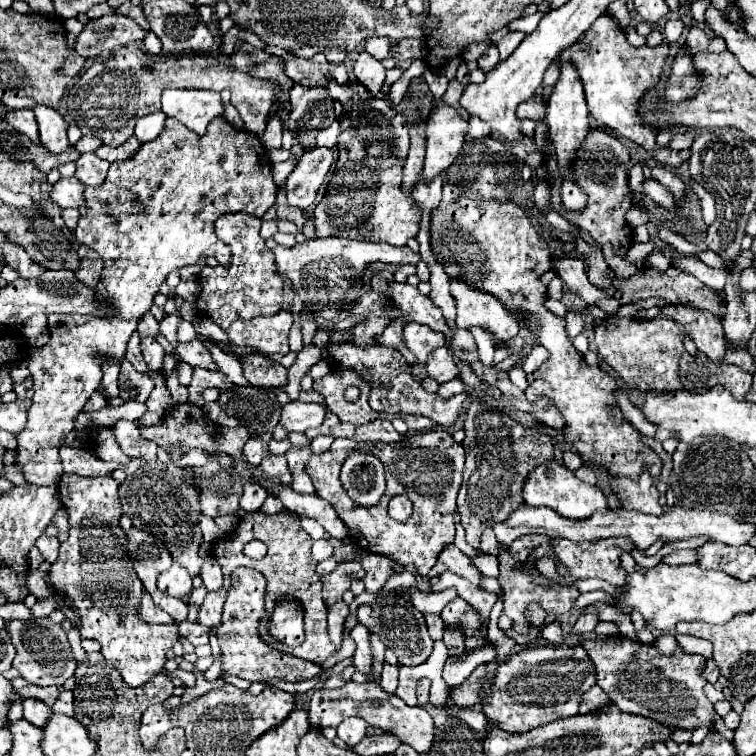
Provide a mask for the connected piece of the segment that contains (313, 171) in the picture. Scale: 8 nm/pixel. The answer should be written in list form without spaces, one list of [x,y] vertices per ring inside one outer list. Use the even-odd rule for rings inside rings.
[[[313,148],[305,152],[295,166],[293,174],[289,174],[285,188],[287,188],[287,202],[301,210],[313,206],[319,186],[333,164],[333,150],[331,148]],[[293,176],[299,182],[293,182]]]

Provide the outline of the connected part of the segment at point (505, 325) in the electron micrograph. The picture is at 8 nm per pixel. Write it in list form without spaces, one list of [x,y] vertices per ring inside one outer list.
[[[451,280],[451,296],[457,304],[459,328],[479,326],[483,330],[489,330],[499,342],[509,342],[515,338],[515,332],[519,332],[517,320],[509,316],[501,302],[489,298],[489,294],[479,294],[479,290],[465,286],[465,282]]]

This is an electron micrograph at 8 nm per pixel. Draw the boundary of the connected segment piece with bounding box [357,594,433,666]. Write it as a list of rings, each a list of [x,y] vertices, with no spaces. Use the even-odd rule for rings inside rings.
[[[391,594],[387,598],[379,598],[373,606],[363,604],[357,612],[357,620],[363,626],[367,626],[369,632],[377,634],[381,638],[381,642],[395,652],[401,666],[419,666],[433,652],[433,640],[427,632],[427,624],[425,624],[423,614],[413,604],[401,600],[399,596]]]

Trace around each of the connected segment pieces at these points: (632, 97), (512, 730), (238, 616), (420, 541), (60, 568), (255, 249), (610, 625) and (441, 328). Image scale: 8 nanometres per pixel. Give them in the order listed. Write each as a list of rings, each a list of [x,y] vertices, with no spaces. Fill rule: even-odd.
[[[607,14],[597,18],[597,22],[585,32],[585,40],[591,44],[591,50],[583,52],[579,46],[567,48],[559,54],[561,56],[559,66],[565,64],[567,60],[577,66],[577,72],[585,86],[591,116],[597,122],[611,128],[615,134],[643,146],[663,166],[679,166],[687,162],[691,158],[691,150],[673,150],[669,146],[659,146],[655,126],[651,126],[639,116],[639,100],[645,96],[647,90],[657,86],[663,74],[665,60],[669,56],[669,44],[663,42],[655,48],[651,46],[635,48],[627,42],[625,32]]]
[[[529,646],[513,652],[503,664],[497,666],[495,676],[489,682],[489,694],[483,698],[483,714],[489,724],[509,734],[523,734],[537,726],[545,726],[549,722],[577,716],[577,706],[581,696],[595,684],[595,670],[585,654],[583,646]]]
[[[237,568],[231,576],[231,590],[223,610],[223,624],[217,628],[219,646],[223,652],[223,672],[235,674],[249,682],[265,682],[271,678],[281,678],[287,682],[303,682],[317,678],[323,670],[313,662],[299,660],[295,656],[277,652],[269,648],[257,636],[259,620],[263,618],[263,598],[265,598],[265,578],[255,568]]]
[[[425,432],[409,436],[395,444],[383,444],[383,442],[355,442],[349,438],[337,438],[331,444],[331,450],[311,456],[305,462],[305,472],[311,476],[315,492],[331,502],[337,516],[343,520],[343,524],[349,528],[349,534],[357,546],[361,546],[367,552],[387,556],[403,566],[413,564],[421,576],[427,576],[427,572],[433,568],[433,562],[437,562],[437,554],[443,546],[451,544],[455,538],[455,510],[457,510],[457,492],[461,486],[461,474],[463,474],[463,462],[465,462],[465,450],[461,444],[457,444],[449,432]],[[351,452],[367,452],[377,456],[385,466],[385,494],[375,506],[359,506],[355,504],[347,492],[343,490],[343,484],[339,480],[341,464],[351,456]],[[395,494],[407,494],[415,508],[415,526],[407,526],[405,522],[397,522],[387,514],[387,502]]]
[[[63,474],[59,480],[59,496],[63,506],[69,512],[69,540],[61,544],[61,558],[57,564],[51,566],[49,570],[49,580],[53,588],[61,594],[65,594],[75,608],[81,614],[81,636],[83,638],[93,638],[101,644],[101,654],[105,660],[109,660],[123,676],[125,684],[131,688],[143,686],[149,682],[167,662],[165,652],[173,648],[173,644],[179,640],[177,634],[177,624],[169,626],[153,626],[135,616],[137,606],[143,596],[143,586],[137,574],[133,574],[133,566],[129,566],[129,554],[125,554],[125,532],[119,526],[119,518],[123,514],[121,510],[121,498],[117,494],[119,482],[111,476],[93,476],[93,478],[83,478],[77,474]]]
[[[225,214],[215,222],[215,232],[225,244],[231,246],[233,262],[229,268],[223,266],[203,266],[199,272],[199,298],[197,310],[199,314],[211,318],[223,330],[231,326],[237,318],[243,316],[273,316],[283,306],[283,288],[285,280],[277,274],[275,256],[267,250],[263,238],[259,236],[261,220],[247,214]]]
[[[600,621],[599,626],[595,628],[595,634],[601,638],[605,638],[607,636],[615,636],[620,634],[620,632],[617,624],[613,622]]]
[[[399,282],[389,284],[389,290],[391,290],[393,300],[401,308],[401,312],[405,314],[405,322],[415,320],[415,322],[427,324],[429,328],[441,332],[445,336],[447,348],[449,348],[449,340],[451,340],[453,332],[447,326],[447,320],[443,318],[441,310],[433,304],[433,300],[429,296],[421,294],[417,288],[413,288],[409,284],[399,284]]]

